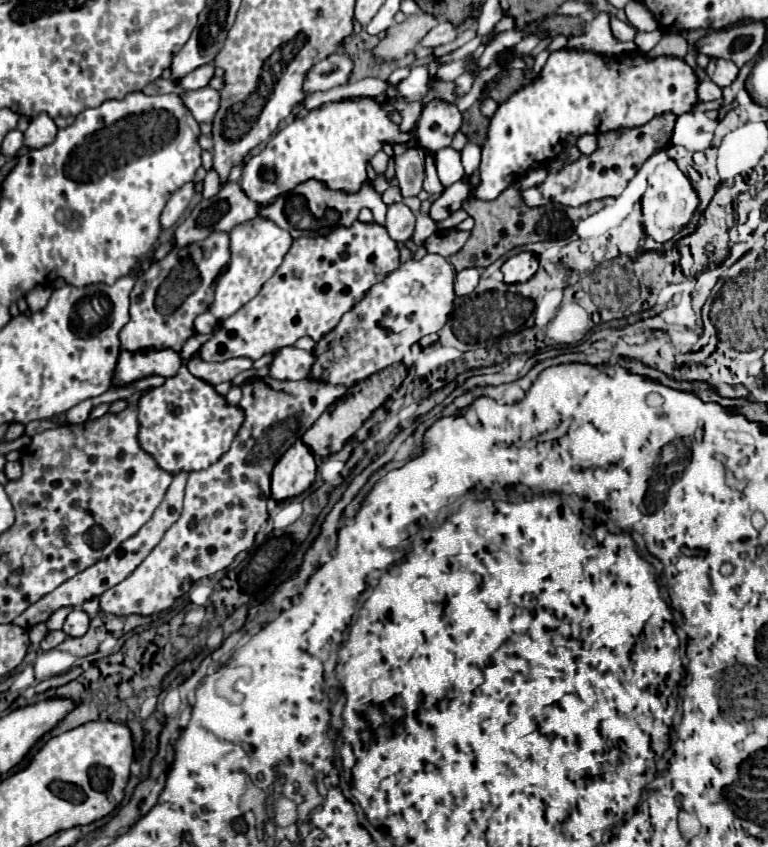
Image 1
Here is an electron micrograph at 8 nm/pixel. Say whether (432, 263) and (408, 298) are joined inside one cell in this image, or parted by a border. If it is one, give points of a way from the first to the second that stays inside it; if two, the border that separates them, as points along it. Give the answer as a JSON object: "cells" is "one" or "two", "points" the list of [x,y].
{"cells":"one","points":[[395,289],[404,301]]}

